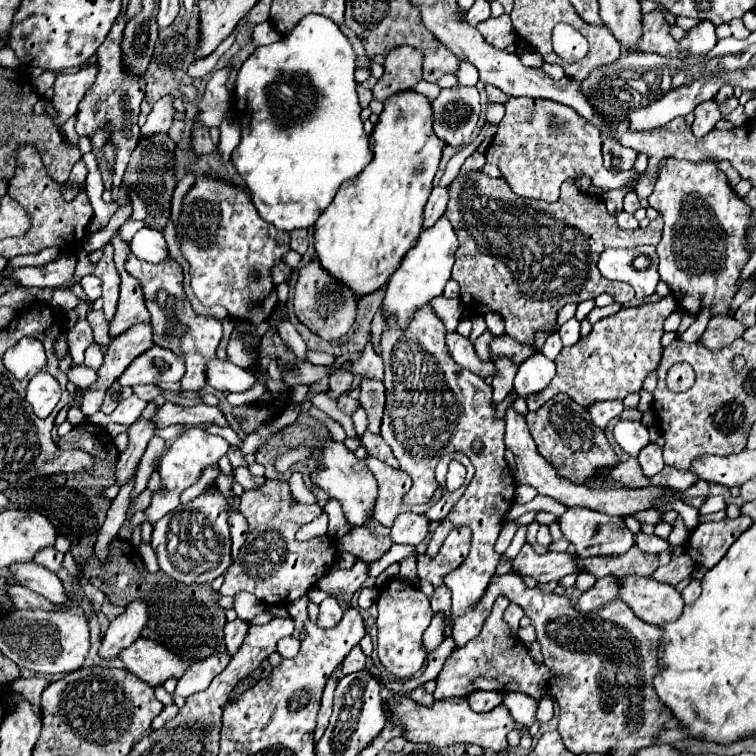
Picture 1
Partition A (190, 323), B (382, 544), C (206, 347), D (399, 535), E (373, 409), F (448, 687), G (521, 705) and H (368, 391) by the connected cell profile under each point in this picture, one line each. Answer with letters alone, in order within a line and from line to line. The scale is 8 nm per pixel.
A C
B
D
E H
F
G

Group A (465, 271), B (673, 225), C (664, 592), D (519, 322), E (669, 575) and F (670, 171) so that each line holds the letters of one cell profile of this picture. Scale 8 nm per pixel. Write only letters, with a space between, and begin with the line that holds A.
A D
B F
C
E

